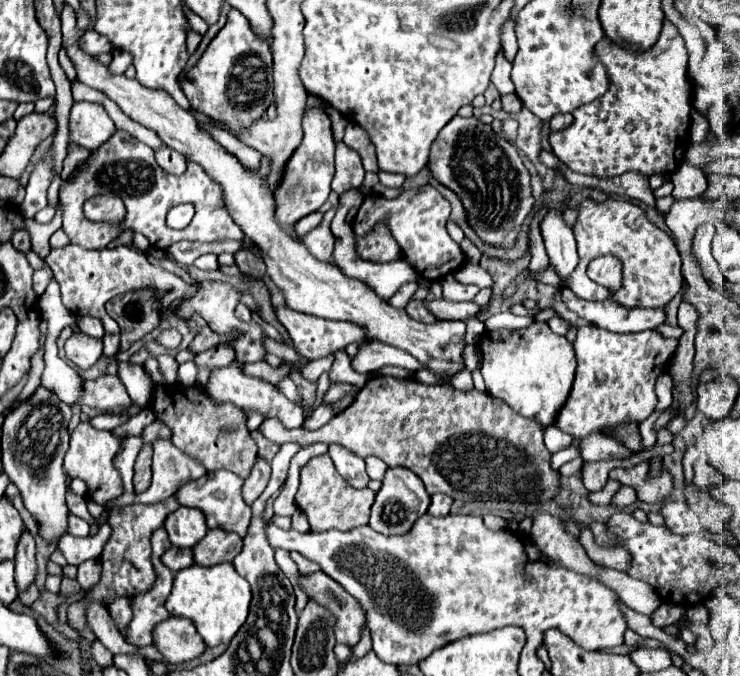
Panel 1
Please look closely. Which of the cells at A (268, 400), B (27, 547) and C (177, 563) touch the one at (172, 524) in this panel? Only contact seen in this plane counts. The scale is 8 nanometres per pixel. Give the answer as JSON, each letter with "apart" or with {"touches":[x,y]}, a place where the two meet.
{"A":"apart","B":"apart","C":{"touches":[181,547]}}

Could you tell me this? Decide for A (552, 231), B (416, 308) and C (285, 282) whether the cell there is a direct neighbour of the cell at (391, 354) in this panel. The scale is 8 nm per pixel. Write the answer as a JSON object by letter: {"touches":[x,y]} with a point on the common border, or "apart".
{"A":"apart","B":"apart","C":{"touches":[400,350]}}

